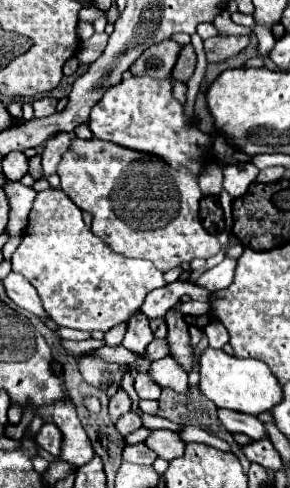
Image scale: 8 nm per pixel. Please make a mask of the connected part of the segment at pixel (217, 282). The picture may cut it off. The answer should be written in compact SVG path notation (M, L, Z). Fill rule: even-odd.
M225 257L219 265L215 265L213 269L209 269L207 273L199 275L193 283L195 285L201 285L201 287L207 287L209 291L217 291L217 289L225 289L231 285L233 281L233 271L235 271L235 259L229 259Z

